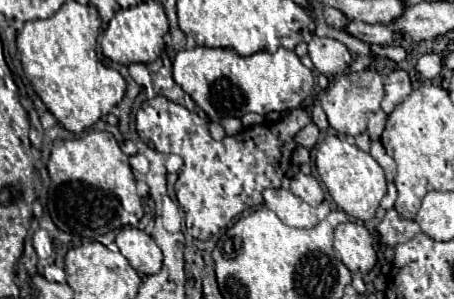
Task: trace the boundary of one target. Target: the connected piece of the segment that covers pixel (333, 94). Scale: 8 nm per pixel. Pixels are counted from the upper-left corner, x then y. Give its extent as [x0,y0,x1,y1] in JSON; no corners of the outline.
[320,68,384,136]

